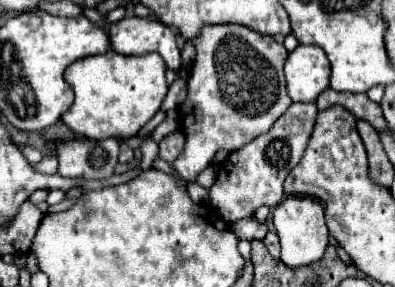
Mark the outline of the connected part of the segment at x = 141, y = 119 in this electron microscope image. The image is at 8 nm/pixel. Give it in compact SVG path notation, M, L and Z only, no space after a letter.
M114 50L76 60L66 70L66 82L74 88L76 100L62 116L62 122L78 136L90 140L136 136L160 110L170 88L166 82L166 64L158 54L122 56Z

